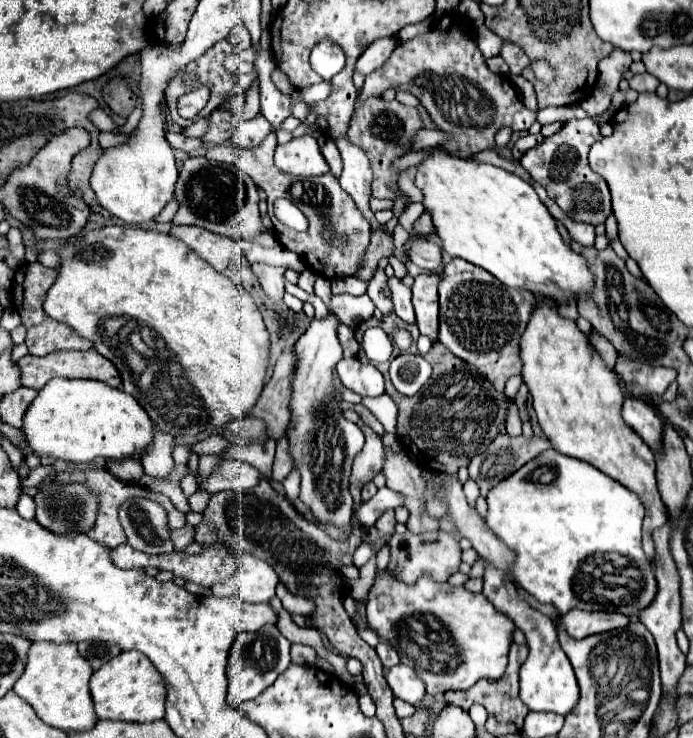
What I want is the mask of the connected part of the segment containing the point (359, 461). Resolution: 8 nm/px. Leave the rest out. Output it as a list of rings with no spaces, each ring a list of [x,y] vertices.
[[[344,410],[344,416],[348,420],[352,420],[366,436],[366,446],[364,450],[354,458],[354,466],[352,466],[352,476],[350,476],[350,488],[352,488],[352,496],[356,500],[356,506],[362,502],[360,498],[360,490],[362,486],[366,484],[366,480],[374,478],[382,466],[384,466],[384,450],[382,450],[382,440],[380,436],[370,428],[366,426],[360,416],[354,412],[354,410]]]

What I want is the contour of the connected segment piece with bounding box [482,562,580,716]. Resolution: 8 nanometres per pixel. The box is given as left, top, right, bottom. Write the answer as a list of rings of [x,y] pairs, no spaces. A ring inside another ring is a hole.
[[[486,562],[482,594],[488,596],[488,600],[494,604],[494,608],[498,608],[498,612],[508,616],[524,632],[526,642],[530,646],[530,654],[524,662],[524,668],[520,668],[520,698],[522,698],[522,702],[530,710],[536,710],[536,712],[554,712],[554,714],[566,716],[578,704],[580,690],[578,690],[578,682],[576,682],[574,670],[570,666],[570,660],[566,658],[566,654],[562,652],[562,648],[558,644],[554,624],[548,620],[548,616],[530,608],[528,602],[524,602],[518,596],[516,586],[512,582],[508,582],[504,572],[490,566],[488,562]]]

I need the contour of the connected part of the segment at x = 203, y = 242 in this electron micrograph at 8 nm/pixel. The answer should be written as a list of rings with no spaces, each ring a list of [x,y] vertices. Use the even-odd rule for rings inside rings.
[[[172,226],[170,236],[188,244],[218,272],[222,272],[228,266],[232,250],[234,250],[232,238],[216,236],[214,232],[208,232],[204,228],[196,228],[196,226]]]

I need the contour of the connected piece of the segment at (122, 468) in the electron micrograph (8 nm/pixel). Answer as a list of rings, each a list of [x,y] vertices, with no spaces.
[[[112,460],[112,462],[106,462],[106,470],[116,476],[118,480],[126,482],[126,484],[136,484],[142,476],[144,476],[144,470],[142,470],[142,464],[138,460]]]

